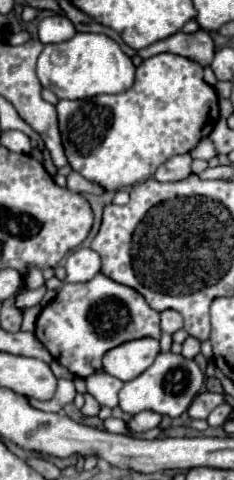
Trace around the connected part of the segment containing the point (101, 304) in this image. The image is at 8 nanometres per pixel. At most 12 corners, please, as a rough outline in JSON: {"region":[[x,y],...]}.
{"region":[[104,274],[64,284],[36,338],[80,378],[160,314]]}

